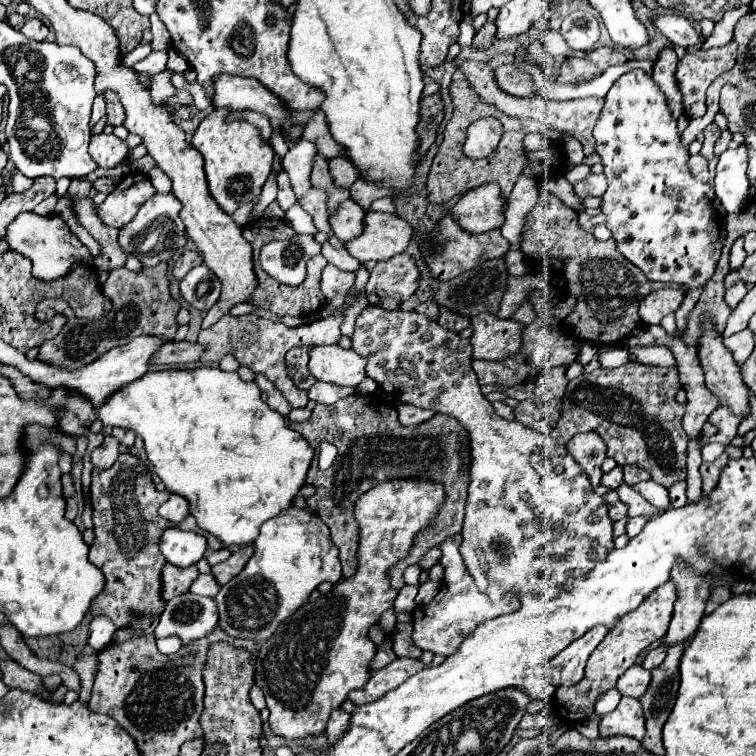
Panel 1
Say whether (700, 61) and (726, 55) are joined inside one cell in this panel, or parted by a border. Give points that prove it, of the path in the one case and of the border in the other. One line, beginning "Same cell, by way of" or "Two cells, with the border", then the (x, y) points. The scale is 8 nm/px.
Same cell, by way of (720, 68)

